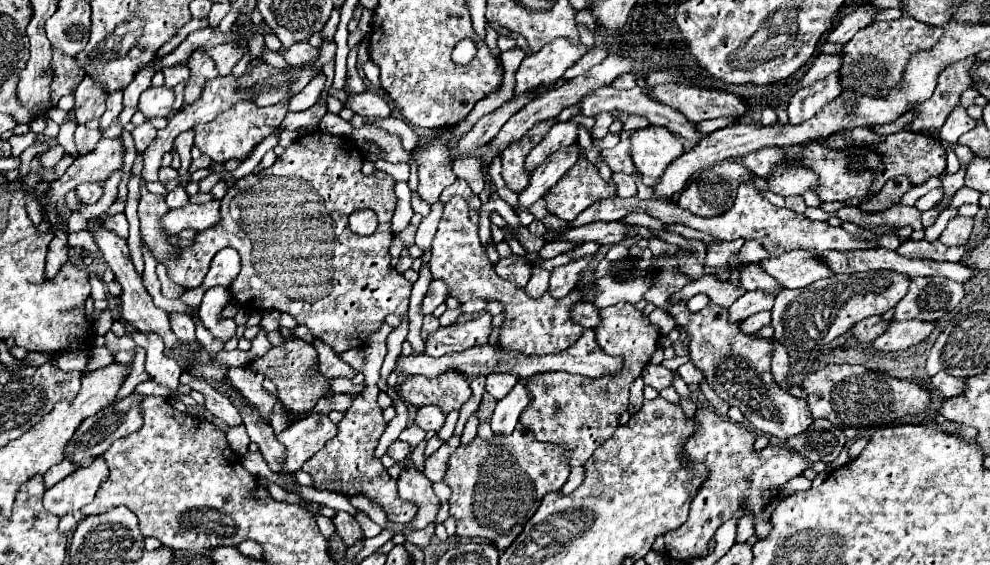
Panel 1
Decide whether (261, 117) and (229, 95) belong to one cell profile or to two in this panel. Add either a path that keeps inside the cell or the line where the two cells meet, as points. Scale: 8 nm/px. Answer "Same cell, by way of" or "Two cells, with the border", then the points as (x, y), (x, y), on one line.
Two cells, with the border (193, 129), (198, 124), (213, 121), (220, 114), (226, 113), (230, 108), (237, 105), (238, 102), (252, 101), (259, 106)

